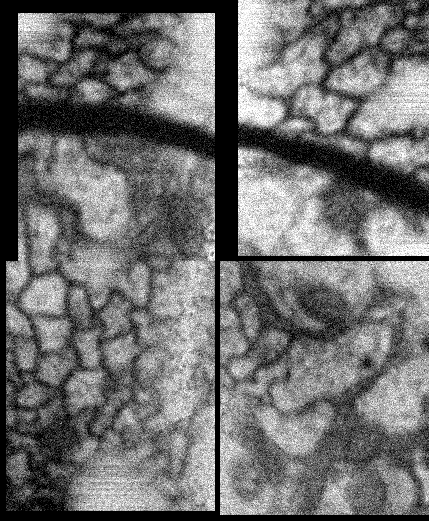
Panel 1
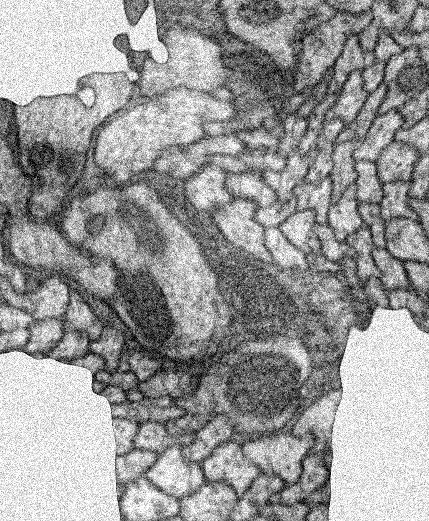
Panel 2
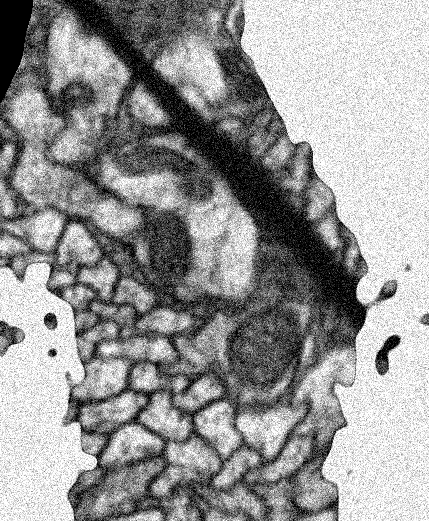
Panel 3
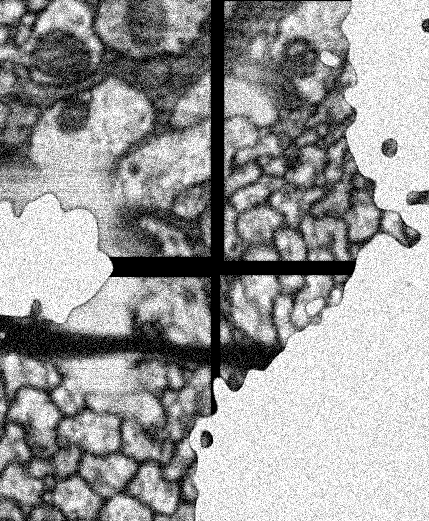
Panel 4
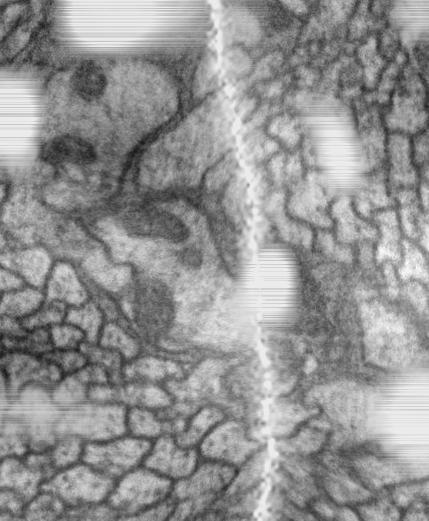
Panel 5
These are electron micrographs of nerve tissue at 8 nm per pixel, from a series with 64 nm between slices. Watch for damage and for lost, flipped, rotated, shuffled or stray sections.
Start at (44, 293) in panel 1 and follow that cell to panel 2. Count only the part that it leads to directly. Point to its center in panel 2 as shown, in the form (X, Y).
(407, 240)

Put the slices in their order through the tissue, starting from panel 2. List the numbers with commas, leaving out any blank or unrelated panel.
2, 3, 5, 4, 1

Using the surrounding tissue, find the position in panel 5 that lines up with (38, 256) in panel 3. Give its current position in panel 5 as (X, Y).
(28, 289)

